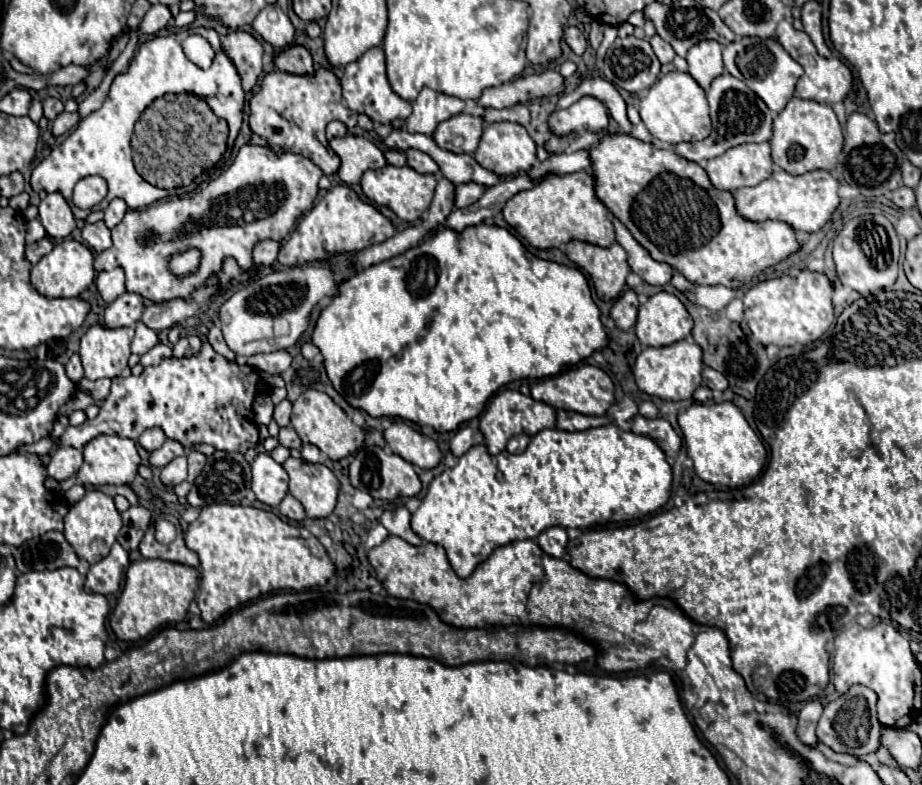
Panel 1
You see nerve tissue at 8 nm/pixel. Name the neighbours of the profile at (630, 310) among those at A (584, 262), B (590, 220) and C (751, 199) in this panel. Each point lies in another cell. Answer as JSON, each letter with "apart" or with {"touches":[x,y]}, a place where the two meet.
{"A":{"touches":[620,294]},"B":"apart","C":"apart"}

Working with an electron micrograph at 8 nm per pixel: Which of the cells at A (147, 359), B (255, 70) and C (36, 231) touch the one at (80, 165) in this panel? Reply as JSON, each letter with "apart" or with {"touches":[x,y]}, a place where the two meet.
{"A":"apart","B":{"touches":[233,64]},"C":"apart"}

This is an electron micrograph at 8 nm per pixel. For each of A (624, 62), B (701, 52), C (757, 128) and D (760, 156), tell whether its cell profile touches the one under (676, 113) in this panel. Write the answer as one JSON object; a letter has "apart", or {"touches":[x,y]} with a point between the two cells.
{"A":{"touches":[651,85]},"B":{"touches":[696,81]},"C":{"touches":[711,124]},"D":"apart"}

